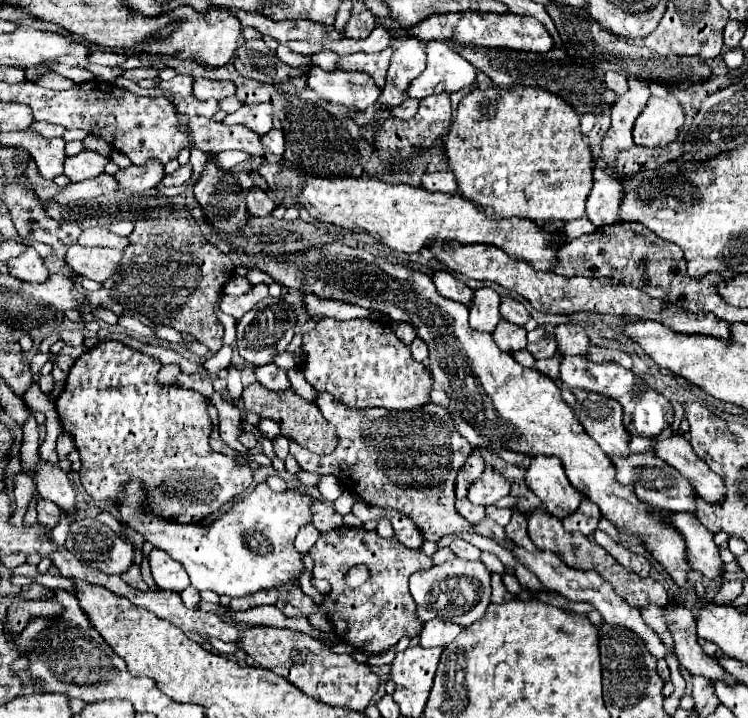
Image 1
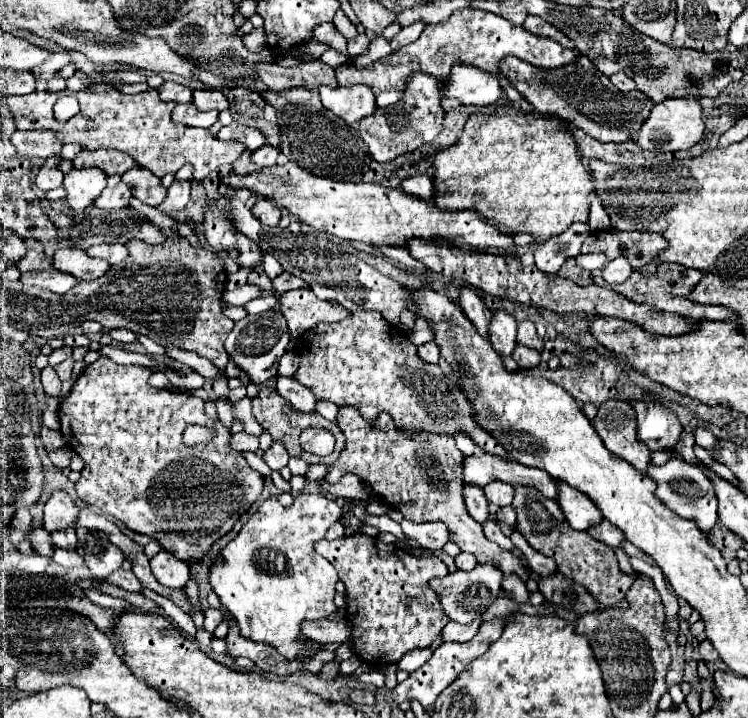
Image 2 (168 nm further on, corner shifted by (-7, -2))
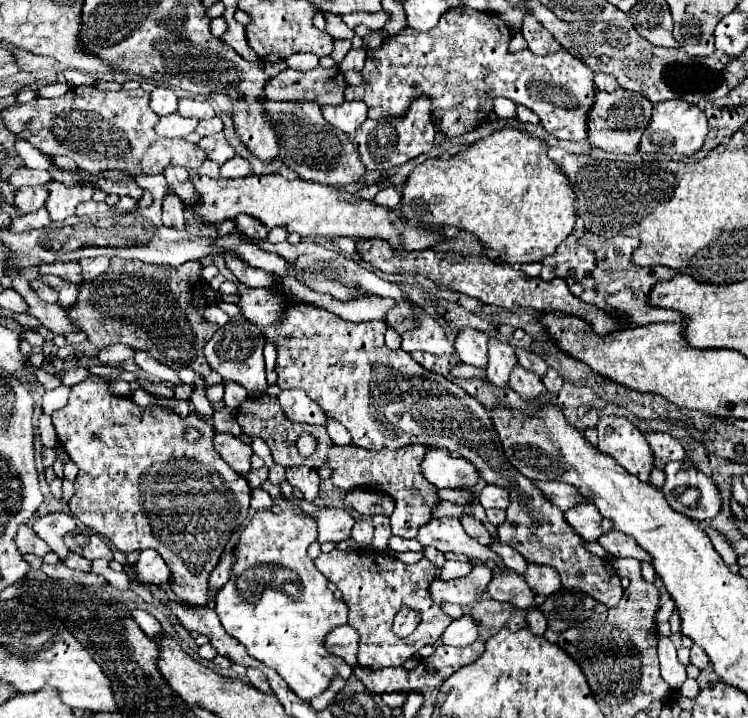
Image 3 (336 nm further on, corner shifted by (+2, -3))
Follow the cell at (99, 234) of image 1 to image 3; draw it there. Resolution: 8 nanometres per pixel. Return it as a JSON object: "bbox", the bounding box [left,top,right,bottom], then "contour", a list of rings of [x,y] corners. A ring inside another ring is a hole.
{"bbox":[78,256,110,282],"contour":[[[100,256],[100,258],[82,258],[78,264],[82,266],[82,278],[84,278],[84,282],[92,282],[100,274],[106,272],[110,260],[104,258],[104,256]]]}

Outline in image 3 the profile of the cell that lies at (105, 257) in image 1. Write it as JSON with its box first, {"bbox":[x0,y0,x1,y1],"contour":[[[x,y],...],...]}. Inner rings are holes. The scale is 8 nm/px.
{"bbox":[38,262,82,284],"contour":[[[68,262],[68,264],[52,264],[52,266],[40,266],[38,268],[38,274],[44,276],[44,274],[52,274],[52,276],[58,276],[66,282],[72,282],[72,284],[80,284],[80,278],[82,278],[82,270],[80,270],[80,264],[78,262]]]}

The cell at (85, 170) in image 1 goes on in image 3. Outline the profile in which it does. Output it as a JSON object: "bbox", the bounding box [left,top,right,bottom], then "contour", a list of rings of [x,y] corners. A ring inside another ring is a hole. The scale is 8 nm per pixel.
{"bbox":[46,182,94,222],"contour":[[[48,182],[48,200],[46,200],[46,210],[50,214],[52,222],[66,220],[68,216],[74,214],[76,206],[80,202],[86,202],[92,198],[94,190],[90,186],[66,186],[62,182]]]}

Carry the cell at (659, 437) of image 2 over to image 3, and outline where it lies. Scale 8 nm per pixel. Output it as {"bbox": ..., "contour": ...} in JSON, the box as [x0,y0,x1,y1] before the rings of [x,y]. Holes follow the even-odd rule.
{"bbox":[646,434,686,470],"contour":[[[646,434],[646,440],[654,452],[656,468],[664,470],[664,466],[670,460],[680,460],[680,462],[686,460],[686,452],[676,438],[672,438],[668,434]]]}

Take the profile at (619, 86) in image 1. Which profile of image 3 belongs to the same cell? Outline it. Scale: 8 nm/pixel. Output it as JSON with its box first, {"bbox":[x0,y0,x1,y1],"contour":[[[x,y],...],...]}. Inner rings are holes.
{"bbox":[596,74,618,92],"contour":[[[596,74],[596,88],[604,92],[614,92],[618,89],[618,84],[612,74]]]}

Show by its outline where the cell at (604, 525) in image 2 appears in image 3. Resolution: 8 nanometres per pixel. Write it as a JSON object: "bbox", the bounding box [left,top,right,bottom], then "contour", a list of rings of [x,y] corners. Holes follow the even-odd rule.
{"bbox":[600,530,652,562],"contour":[[[610,530],[608,534],[604,534],[604,538],[600,538],[600,544],[604,546],[604,550],[612,556],[622,556],[622,558],[638,558],[642,562],[652,562],[652,556],[640,548],[636,544],[636,540],[624,532],[616,532]]]}

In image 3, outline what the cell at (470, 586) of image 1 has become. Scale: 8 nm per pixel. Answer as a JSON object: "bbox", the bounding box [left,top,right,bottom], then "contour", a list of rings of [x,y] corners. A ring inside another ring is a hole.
{"bbox":[430,566,492,606],"contour":[[[474,566],[466,578],[458,580],[434,580],[430,594],[436,604],[454,602],[460,606],[470,606],[486,596],[486,586],[492,580],[492,570],[488,566]]]}

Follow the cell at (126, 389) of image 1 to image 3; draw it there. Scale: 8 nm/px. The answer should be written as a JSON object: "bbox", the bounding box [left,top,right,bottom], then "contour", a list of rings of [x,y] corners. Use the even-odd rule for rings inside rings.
{"bbox":[52,376,250,608],"contour":[[[96,376],[72,386],[68,404],[52,416],[52,422],[60,444],[80,468],[78,478],[74,480],[76,494],[70,500],[70,512],[94,532],[110,538],[110,542],[124,554],[146,548],[156,550],[172,572],[170,588],[176,600],[188,608],[210,606],[208,578],[232,532],[242,526],[250,508],[250,486],[246,478],[228,468],[212,446],[214,428],[194,414],[182,420],[178,414],[162,408],[144,410],[132,400],[114,398],[108,384],[96,382]],[[190,426],[200,430],[202,436],[198,442],[184,440],[184,432]]]}

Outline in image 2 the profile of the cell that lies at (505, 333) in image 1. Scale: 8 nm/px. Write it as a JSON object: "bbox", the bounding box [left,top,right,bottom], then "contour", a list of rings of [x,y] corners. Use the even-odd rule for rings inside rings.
{"bbox":[511,343,539,367],"contour":[[[521,343],[515,345],[511,357],[519,363],[519,367],[537,367],[539,365],[539,353],[537,353],[537,349],[527,349]]]}

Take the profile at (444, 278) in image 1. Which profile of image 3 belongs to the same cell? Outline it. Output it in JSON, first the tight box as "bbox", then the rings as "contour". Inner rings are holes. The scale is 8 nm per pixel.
{"bbox":[454,328,488,368],"contour":[[[462,328],[458,332],[454,348],[464,364],[470,364],[476,368],[486,368],[486,364],[488,364],[488,336],[484,332],[478,332],[472,328]]]}

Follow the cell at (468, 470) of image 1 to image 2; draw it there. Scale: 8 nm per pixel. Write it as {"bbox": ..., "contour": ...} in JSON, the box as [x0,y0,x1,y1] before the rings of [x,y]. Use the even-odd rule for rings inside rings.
{"bbox":[463,483,489,523],"contour":[[[465,483],[463,485],[463,495],[465,495],[465,505],[467,505],[469,515],[475,521],[485,523],[487,517],[489,517],[489,511],[487,511],[487,501],[485,501],[485,495],[483,495],[483,487]]]}

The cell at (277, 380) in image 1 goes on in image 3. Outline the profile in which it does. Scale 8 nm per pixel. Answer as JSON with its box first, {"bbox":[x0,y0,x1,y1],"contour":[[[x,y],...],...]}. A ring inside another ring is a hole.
{"bbox":[278,390,330,426],"contour":[[[284,390],[278,396],[280,406],[292,422],[306,422],[306,424],[322,424],[326,426],[330,414],[324,412],[314,400],[310,400],[302,390]]]}

